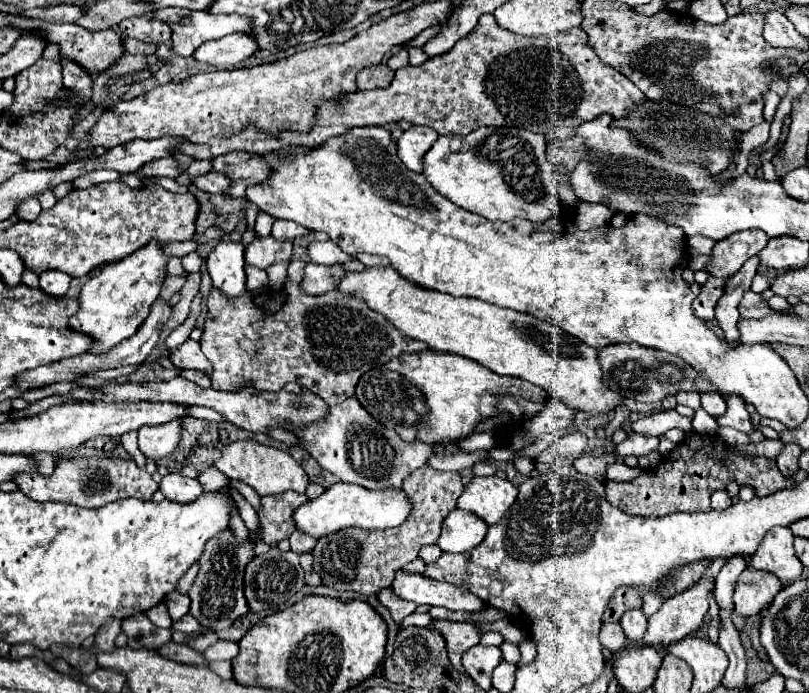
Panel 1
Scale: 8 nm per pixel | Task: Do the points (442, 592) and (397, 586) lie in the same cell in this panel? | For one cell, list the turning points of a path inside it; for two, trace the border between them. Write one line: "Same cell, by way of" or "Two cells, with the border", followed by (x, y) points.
Same cell, by way of (401, 581)

